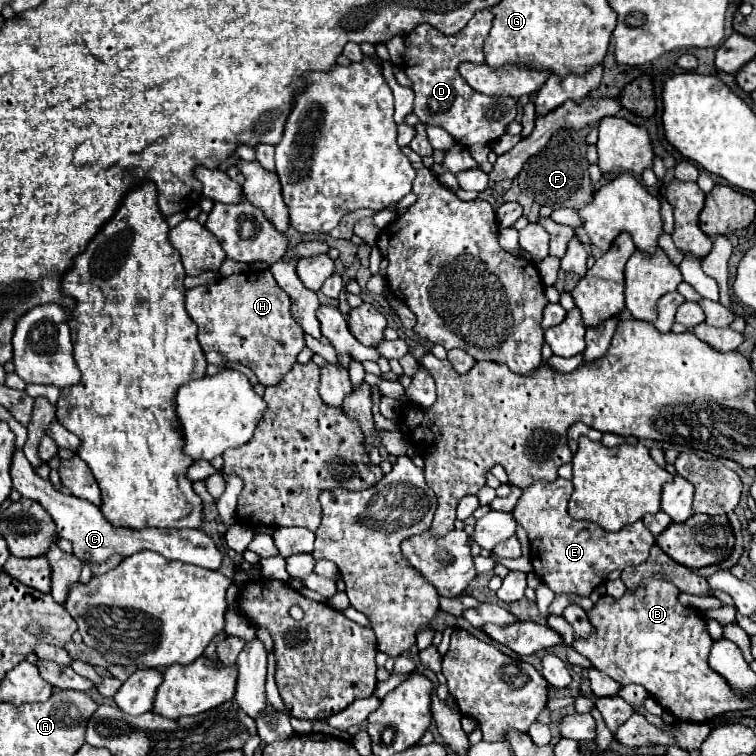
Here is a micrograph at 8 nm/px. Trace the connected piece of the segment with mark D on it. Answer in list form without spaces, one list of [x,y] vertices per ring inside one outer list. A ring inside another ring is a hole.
[[[482,10],[482,12],[476,12],[474,18],[464,26],[464,30],[460,30],[454,36],[446,36],[446,34],[442,34],[440,30],[436,30],[430,24],[418,24],[410,34],[404,36],[404,42],[406,42],[404,72],[412,80],[412,90],[416,94],[416,98],[414,98],[414,114],[426,126],[440,126],[440,128],[444,128],[456,142],[460,142],[464,146],[496,142],[504,134],[506,126],[514,120],[516,108],[518,108],[516,106],[518,102],[514,98],[504,98],[504,96],[494,98],[494,96],[478,94],[458,74],[458,64],[462,64],[462,62],[484,62],[484,42],[486,42],[488,34],[490,34],[492,20],[494,20],[492,12],[490,10]]]

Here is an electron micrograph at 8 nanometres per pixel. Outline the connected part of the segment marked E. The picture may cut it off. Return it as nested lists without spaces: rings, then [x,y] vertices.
[[[558,478],[556,482],[534,482],[526,488],[514,506],[516,522],[528,532],[532,566],[542,584],[554,594],[590,596],[590,592],[606,580],[612,570],[638,566],[646,562],[648,550],[654,544],[654,534],[642,520],[624,526],[618,532],[602,530],[590,522],[578,522],[568,516],[568,500],[572,496],[572,482]]]

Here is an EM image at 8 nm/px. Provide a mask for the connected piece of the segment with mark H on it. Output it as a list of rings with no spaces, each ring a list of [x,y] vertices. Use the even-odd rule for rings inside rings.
[[[268,270],[264,272],[244,272],[220,278],[220,282],[196,286],[186,290],[186,310],[190,318],[198,324],[198,342],[204,350],[206,362],[216,368],[224,368],[228,362],[240,362],[248,366],[260,380],[262,386],[276,386],[296,364],[296,356],[304,348],[302,328],[290,318],[290,298],[274,282]]]

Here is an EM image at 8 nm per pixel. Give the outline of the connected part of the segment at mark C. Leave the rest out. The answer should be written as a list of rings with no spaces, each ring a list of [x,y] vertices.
[[[14,450],[12,464],[10,464],[10,476],[12,476],[14,488],[24,498],[32,498],[32,500],[40,502],[46,508],[46,512],[56,522],[56,530],[58,530],[60,538],[66,538],[74,544],[74,556],[82,562],[82,576],[80,576],[82,582],[88,582],[88,578],[92,576],[92,568],[104,564],[110,556],[114,556],[114,554],[130,556],[138,550],[154,550],[154,552],[162,554],[168,560],[196,564],[196,566],[202,566],[202,568],[208,568],[208,570],[218,570],[220,568],[222,554],[204,532],[190,530],[190,528],[184,528],[184,530],[168,530],[168,528],[130,530],[130,528],[114,526],[102,516],[100,508],[94,506],[92,502],[86,502],[86,500],[76,498],[76,496],[64,496],[62,492],[56,492],[52,488],[50,480],[42,480],[32,470],[32,466],[26,460],[26,456],[22,454],[22,450]]]

